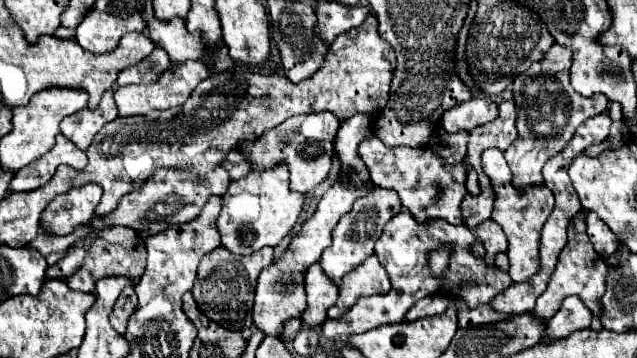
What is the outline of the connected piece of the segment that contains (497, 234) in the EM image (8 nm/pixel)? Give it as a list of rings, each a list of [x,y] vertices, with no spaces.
[[[486,220],[484,224],[480,224],[474,234],[482,240],[484,250],[486,250],[486,260],[488,264],[494,264],[494,256],[499,253],[506,253],[508,242],[501,227],[494,220]]]

